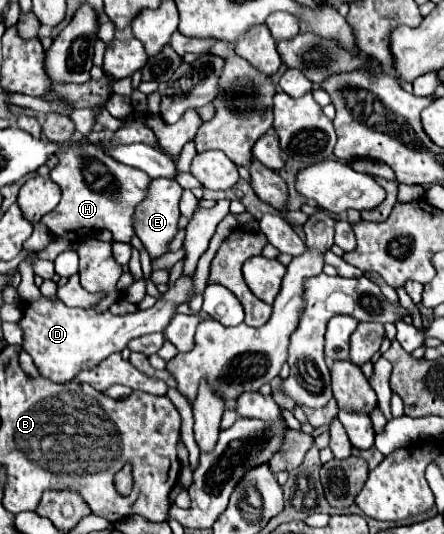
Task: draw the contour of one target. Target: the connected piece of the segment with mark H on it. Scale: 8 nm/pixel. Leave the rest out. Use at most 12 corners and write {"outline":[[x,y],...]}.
{"outline":[[94,144],[50,172],[62,198],[40,222],[82,240],[136,234],[150,176]]}

